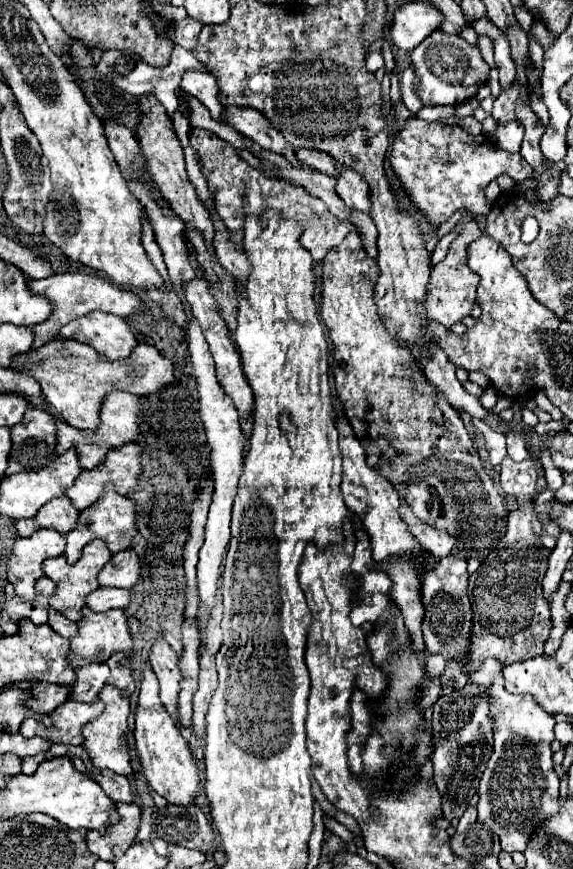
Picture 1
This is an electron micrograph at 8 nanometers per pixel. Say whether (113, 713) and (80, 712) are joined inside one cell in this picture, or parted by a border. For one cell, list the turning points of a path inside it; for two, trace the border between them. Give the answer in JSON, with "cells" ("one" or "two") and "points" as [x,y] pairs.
{"cells":"two","points":[[84,740],[82,734],[83,725],[90,723],[93,719],[96,719],[96,716],[100,715],[100,712],[103,712],[104,703],[98,700]]}

